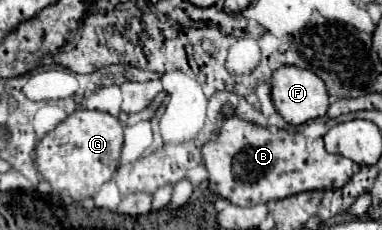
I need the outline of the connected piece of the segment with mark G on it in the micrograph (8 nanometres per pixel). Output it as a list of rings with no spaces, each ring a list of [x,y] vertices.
[[[79,108],[69,114],[57,128],[47,132],[35,148],[35,164],[39,174],[61,196],[73,200],[91,198],[99,188],[109,182],[117,170],[117,162],[123,148],[123,124],[101,110]]]

